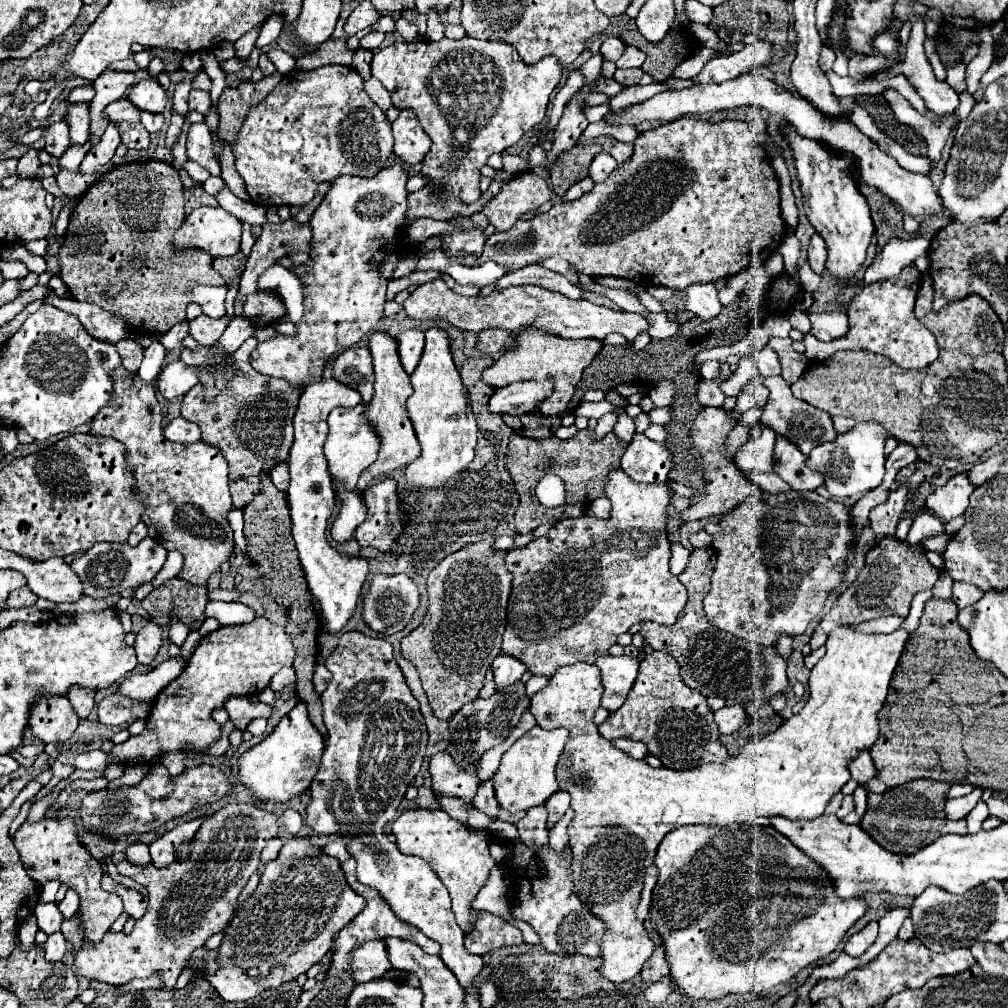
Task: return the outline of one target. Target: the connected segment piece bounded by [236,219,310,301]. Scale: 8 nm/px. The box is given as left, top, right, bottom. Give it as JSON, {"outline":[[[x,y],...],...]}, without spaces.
{"outline":[[[288,219],[280,225],[266,223],[262,227],[262,235],[256,239],[256,245],[252,247],[252,253],[248,257],[248,267],[242,275],[236,301],[256,291],[256,277],[268,265],[294,251],[310,251],[310,227],[298,225],[294,219]]]}

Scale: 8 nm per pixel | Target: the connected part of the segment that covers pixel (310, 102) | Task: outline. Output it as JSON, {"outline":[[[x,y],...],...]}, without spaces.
{"outline":[[[326,65],[326,67],[314,69],[314,71],[294,69],[294,71],[286,73],[282,77],[282,81],[276,85],[276,89],[260,105],[250,109],[250,113],[248,113],[248,117],[246,117],[242,129],[240,129],[238,137],[236,137],[234,155],[236,155],[236,169],[238,169],[238,173],[242,175],[242,179],[246,183],[246,191],[248,191],[252,203],[258,203],[258,205],[264,205],[264,207],[270,207],[270,205],[274,205],[274,207],[280,207],[280,205],[302,207],[302,205],[312,201],[312,197],[316,193],[316,187],[322,181],[334,181],[336,177],[346,175],[346,173],[350,173],[350,175],[364,175],[364,177],[376,175],[382,167],[388,165],[388,157],[392,155],[392,145],[394,145],[394,139],[392,139],[390,123],[388,123],[386,115],[380,109],[376,109],[376,105],[372,105],[370,97],[364,93],[364,81],[356,73],[356,69],[346,67],[346,65]]]}

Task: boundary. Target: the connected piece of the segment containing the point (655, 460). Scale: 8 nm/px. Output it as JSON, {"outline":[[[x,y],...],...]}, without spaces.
{"outline":[[[636,433],[622,455],[620,465],[622,471],[634,481],[660,484],[668,479],[674,467],[674,457],[666,443],[656,443],[644,433]]]}

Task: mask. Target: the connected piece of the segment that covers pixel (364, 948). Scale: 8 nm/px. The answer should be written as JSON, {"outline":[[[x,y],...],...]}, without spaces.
{"outline":[[[368,941],[350,953],[350,973],[354,983],[380,979],[390,969],[388,955],[384,955],[384,941]]]}

